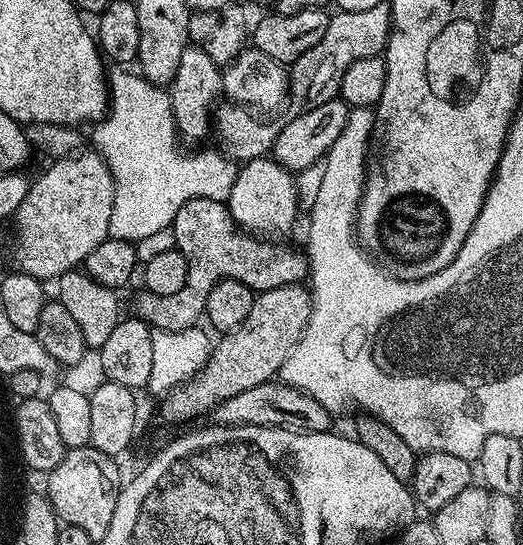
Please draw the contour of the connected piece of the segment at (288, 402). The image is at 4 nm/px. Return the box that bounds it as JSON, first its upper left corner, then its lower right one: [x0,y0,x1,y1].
[209,379,333,433]

